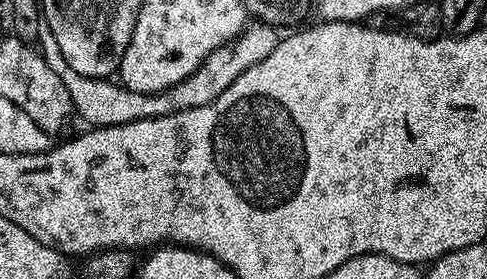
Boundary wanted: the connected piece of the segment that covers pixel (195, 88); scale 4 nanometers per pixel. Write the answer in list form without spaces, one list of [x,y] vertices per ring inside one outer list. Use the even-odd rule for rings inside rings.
[[[268,24],[249,25],[236,41],[229,42],[228,45],[215,50],[186,81],[174,84],[160,94],[134,92],[115,81],[112,83],[112,80],[108,78],[91,78],[82,76],[82,72],[74,72],[74,68],[66,64],[66,56],[62,56],[62,48],[58,48],[58,40],[54,40],[54,36],[50,33],[41,33],[38,39],[38,49],[43,54],[46,64],[50,64],[50,68],[54,68],[54,72],[58,72],[58,76],[64,78],[64,83],[68,85],[68,91],[74,103],[75,113],[81,114],[88,121],[87,125],[95,128],[117,126],[143,118],[170,116],[174,112],[186,112],[190,108],[202,108],[218,100],[218,96],[222,96],[222,92],[226,92],[226,88],[230,88],[230,84],[234,84],[234,80],[238,80],[238,76],[242,76],[246,68],[254,68],[262,60],[266,60],[266,56],[274,52],[277,41],[278,34],[272,26]]]

